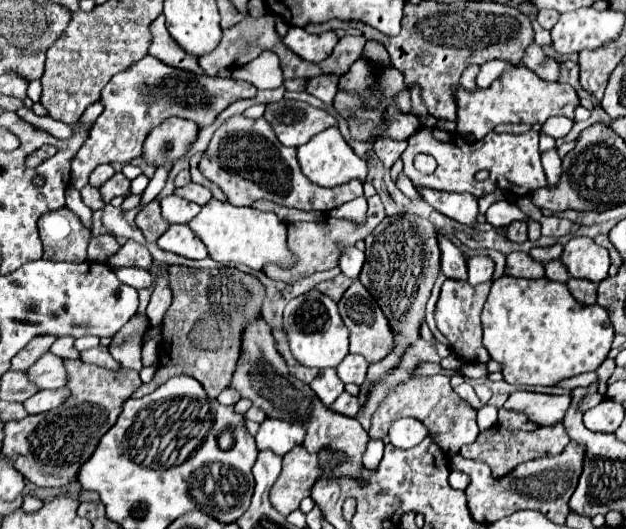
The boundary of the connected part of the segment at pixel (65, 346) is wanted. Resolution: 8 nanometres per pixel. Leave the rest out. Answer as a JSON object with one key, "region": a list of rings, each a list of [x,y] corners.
{"region":[[[59,337],[59,339],[53,343],[51,351],[53,351],[55,355],[63,357],[63,359],[79,359],[79,351],[75,349],[73,341],[75,341],[75,339],[72,337]]]}

